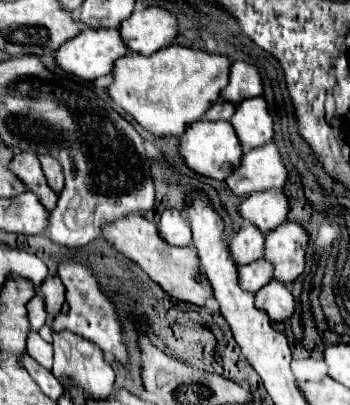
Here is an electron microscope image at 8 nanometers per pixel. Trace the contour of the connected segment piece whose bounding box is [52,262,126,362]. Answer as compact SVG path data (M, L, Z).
M62 262L58 276L66 288L66 302L70 304L70 312L68 316L56 316L52 322L52 330L54 332L62 332L62 330L70 330L94 344L100 344L100 348L104 352L112 352L120 362L126 362L126 348L122 344L122 330L120 330L120 322L114 310L114 304L110 300L110 296L100 288L96 276L80 262Z

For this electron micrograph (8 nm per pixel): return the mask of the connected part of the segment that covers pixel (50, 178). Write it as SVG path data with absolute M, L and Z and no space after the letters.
M40 156L40 164L42 164L42 170L44 170L44 176L46 176L46 182L50 184L50 188L60 196L62 188L64 188L64 176L62 176L62 168L60 164L50 158L50 156Z

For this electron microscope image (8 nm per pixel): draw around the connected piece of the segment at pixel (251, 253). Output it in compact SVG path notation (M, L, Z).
M254 224L244 226L236 236L230 238L228 252L230 252L230 258L234 260L236 268L262 258L262 254L264 254L264 236L262 236L262 232Z

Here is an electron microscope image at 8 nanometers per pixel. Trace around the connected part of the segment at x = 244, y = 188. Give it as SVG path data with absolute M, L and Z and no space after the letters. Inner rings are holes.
M274 144L248 150L242 164L224 180L234 196L248 196L254 190L282 188L286 182L286 168Z

